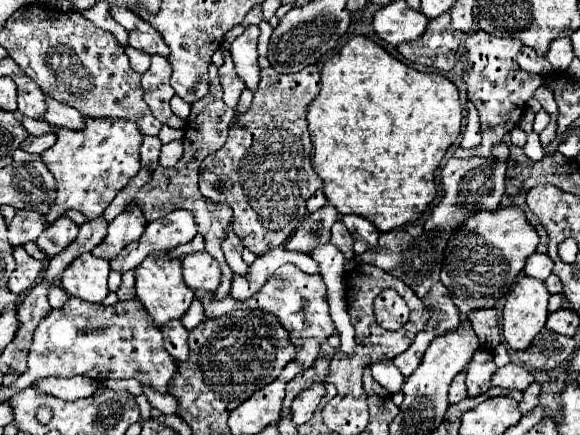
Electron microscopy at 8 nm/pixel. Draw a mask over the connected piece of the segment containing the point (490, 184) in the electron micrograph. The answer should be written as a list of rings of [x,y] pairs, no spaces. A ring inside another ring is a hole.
[[[450,157],[448,163],[442,169],[442,185],[444,193],[438,201],[438,205],[424,217],[420,223],[410,223],[400,229],[382,233],[378,239],[378,245],[364,251],[360,257],[356,257],[356,263],[370,263],[376,265],[394,277],[402,279],[414,293],[422,293],[422,301],[430,311],[428,325],[416,335],[410,349],[400,353],[400,357],[394,359],[394,365],[400,369],[404,377],[410,377],[416,367],[422,361],[422,355],[426,353],[428,345],[436,335],[454,331],[458,323],[458,309],[452,305],[448,289],[440,283],[440,259],[442,251],[448,243],[448,237],[462,221],[464,217],[470,217],[470,213],[476,213],[480,209],[498,209],[500,199],[504,195],[504,177],[506,177],[506,163],[498,161],[496,157],[468,157],[468,159],[456,159]],[[440,239],[444,239],[440,243]],[[426,293],[426,295],[424,295]]]

